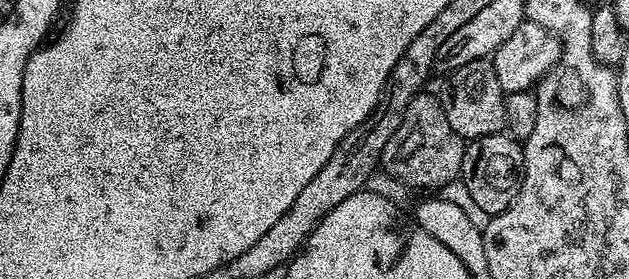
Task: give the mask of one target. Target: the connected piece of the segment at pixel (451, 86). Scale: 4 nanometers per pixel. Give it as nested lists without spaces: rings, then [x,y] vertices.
[[[480,58],[471,64],[463,64],[459,68],[448,71],[445,82],[445,91],[440,91],[441,107],[443,112],[447,112],[447,121],[451,123],[451,128],[459,132],[459,136],[466,140],[491,136],[502,133],[505,127],[505,98],[507,92],[499,84],[499,76],[495,76],[495,68],[492,61]]]

